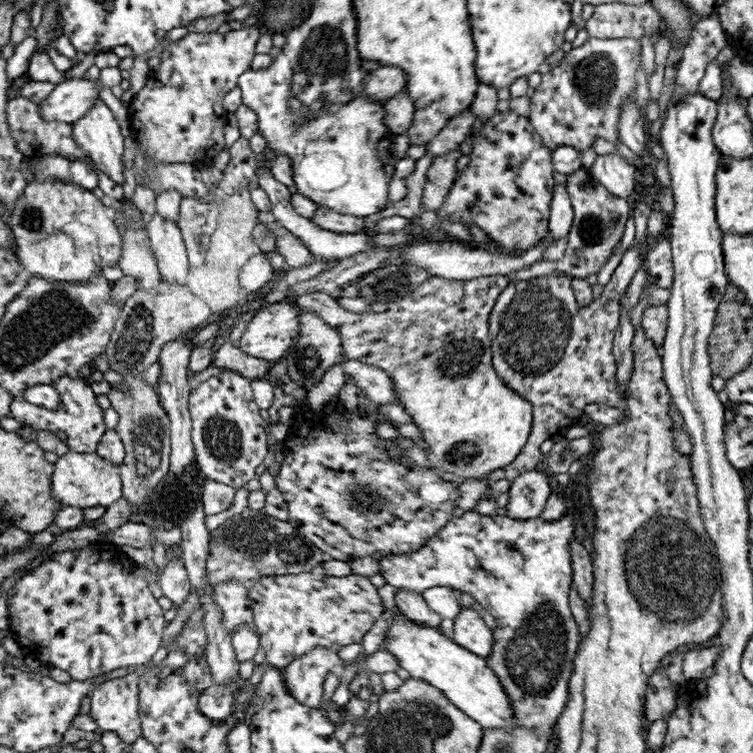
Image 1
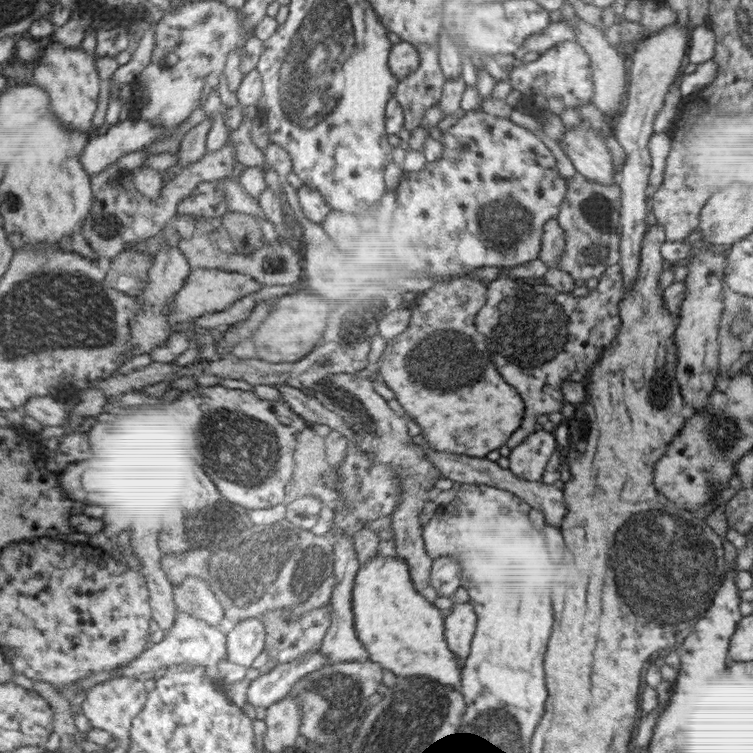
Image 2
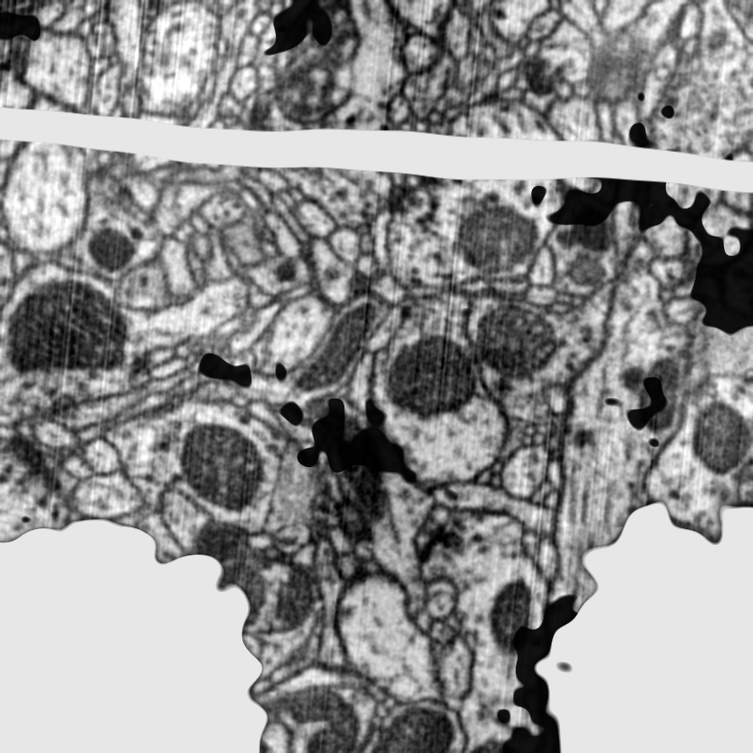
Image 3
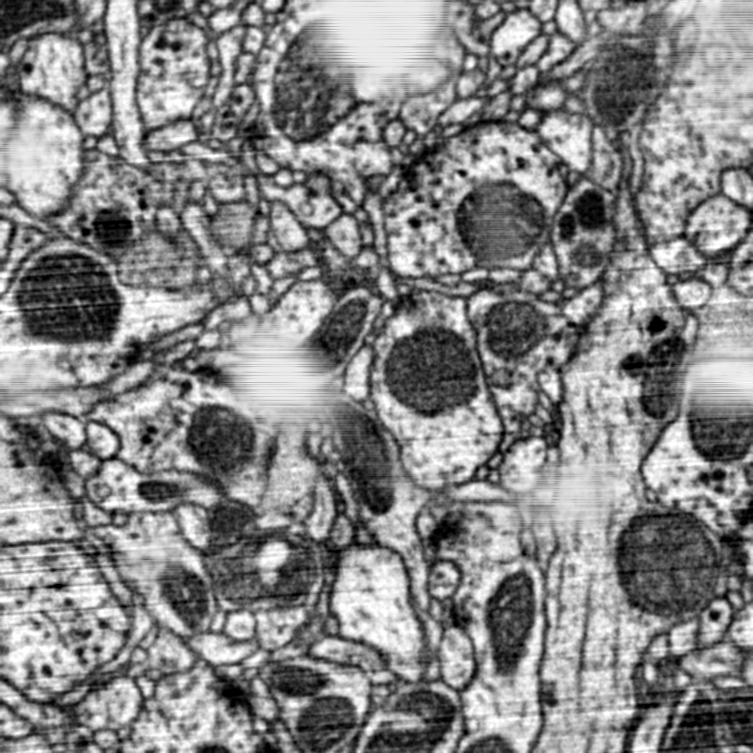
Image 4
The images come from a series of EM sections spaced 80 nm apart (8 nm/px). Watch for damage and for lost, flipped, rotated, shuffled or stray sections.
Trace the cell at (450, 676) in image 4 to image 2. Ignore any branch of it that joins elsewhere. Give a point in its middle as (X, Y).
(462, 622)

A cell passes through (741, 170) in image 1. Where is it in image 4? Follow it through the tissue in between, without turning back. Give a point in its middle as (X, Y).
(717, 225)

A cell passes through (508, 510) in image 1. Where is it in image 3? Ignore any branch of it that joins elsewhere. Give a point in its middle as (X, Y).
(526, 472)

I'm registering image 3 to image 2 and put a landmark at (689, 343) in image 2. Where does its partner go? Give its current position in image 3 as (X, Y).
(687, 361)

